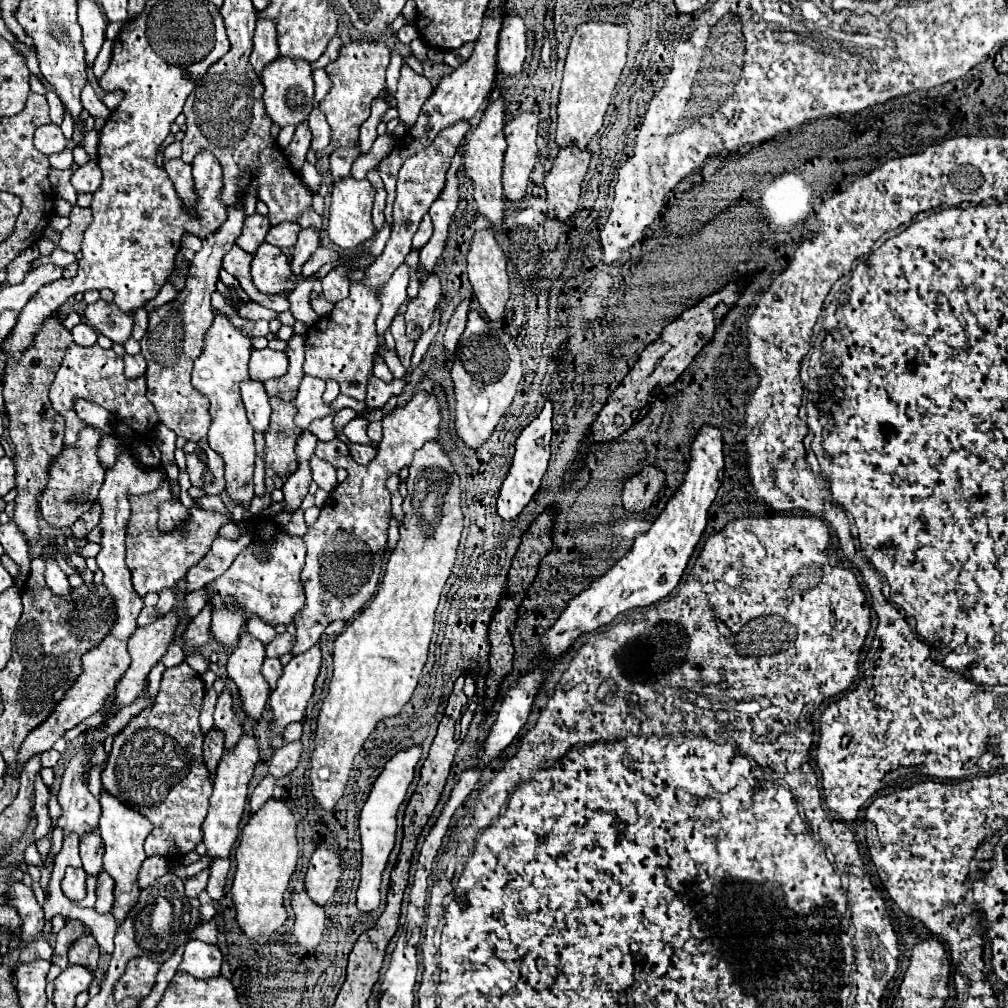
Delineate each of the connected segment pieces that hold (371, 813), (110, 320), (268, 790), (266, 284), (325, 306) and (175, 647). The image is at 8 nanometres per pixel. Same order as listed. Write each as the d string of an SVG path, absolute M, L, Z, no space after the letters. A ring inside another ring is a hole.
M417 746L397 752L387 762L387 766L379 774L379 778L375 780L375 784L371 788L371 794L369 794L363 810L361 810L359 830L361 830L361 844L363 844L363 852L361 852L363 866L361 866L361 884L359 884L359 890L357 890L357 908L361 912L373 912L381 904L379 886L381 886L381 874L383 874L383 870L387 866L389 854L391 854L393 844L395 844L395 830L397 830L395 816L397 816L397 808L403 802L409 784L413 782L415 766L417 766L419 758L421 758L421 748L417 748Z
M97 300L85 308L87 324L91 324L99 334L107 336L111 342L123 344L133 330L133 316L125 316L115 304Z
M267 774L261 782L259 782L259 786L253 790L253 796L251 796L251 800L249 800L249 804L251 804L251 812L257 812L271 796L273 796L273 786L275 786L275 778L271 776L271 774Z
M263 242L255 252L251 262L251 278L257 290L267 296L287 294L305 280L303 276L295 276L287 256L267 242Z
M317 297L310 301L312 308L321 317L329 314L334 307L333 303L330 303L323 297Z
M171 644L171 646L169 646L169 652L167 652L167 656L165 656L165 658L161 658L161 662L165 664L165 668L171 668L171 666L177 666L177 664L181 664L181 662L183 662L183 658L185 658L185 652L183 652L183 648L181 648L179 644Z

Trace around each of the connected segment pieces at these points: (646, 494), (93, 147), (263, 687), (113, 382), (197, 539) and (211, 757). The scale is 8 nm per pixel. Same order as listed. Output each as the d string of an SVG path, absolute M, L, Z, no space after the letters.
M647 466L637 476L625 482L623 486L623 508L629 512L643 512L651 506L655 496L659 494L661 486L665 482L665 474L659 468Z
M91 130L91 132L87 132L85 134L85 138L83 138L83 148L87 150L87 154L95 160L97 158L97 144L99 144L99 132L95 132L95 130Z
M247 630L241 632L241 638L227 660L229 678L239 686L241 702L251 718L259 718L265 702L269 700L269 684L261 674L265 660L265 646L261 640L251 636Z
M71 344L65 352L63 364L55 376L49 396L51 396L53 408L57 408L57 412L61 412L61 416L65 418L65 424L67 424L65 444L67 446L73 446L77 442L79 430L85 428L85 424L79 420L79 416L73 410L75 398L85 398L89 402L95 402L113 414L115 434L101 432L103 440L101 440L99 456L101 456L101 464L105 468L113 466L113 460L117 458L117 452L121 448L133 448L141 442L153 442L153 436L149 436L149 432L153 432L159 418L157 418L153 404L147 398L145 376L127 378L123 372L123 358L117 356L113 350L103 350L99 344L93 344L89 348Z
M165 478L161 486L147 494L129 494L131 502L131 518L127 522L127 566L133 574L133 588L139 596L145 596L147 592L161 592L163 588L179 584L179 580L185 578L187 570L195 566L211 548L211 542L217 538L219 528L229 522L227 516L213 510L203 510L199 506L189 508L185 524L179 528L173 528L171 532L161 532L157 528L157 508L163 502L179 500L171 492L171 482Z
M215 726L211 728L211 732L205 734L205 754L203 754L203 758L205 758L205 766L207 766L209 772L211 772L211 778L213 778L213 772L215 772L215 768L217 768L219 760L221 760L223 742L225 742L223 732L219 732Z

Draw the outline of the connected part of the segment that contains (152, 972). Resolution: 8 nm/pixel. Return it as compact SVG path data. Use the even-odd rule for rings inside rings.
M139 956L133 958L127 964L125 974L117 980L115 988L113 988L113 996L117 1002L121 1002L123 998L135 998L135 1000L143 1000L149 996L151 988L155 986L155 976L159 972L161 964L153 962L147 956Z

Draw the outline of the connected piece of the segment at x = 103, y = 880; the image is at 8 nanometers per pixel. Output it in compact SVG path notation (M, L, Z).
M103 870L97 878L97 904L95 904L95 910L97 912L111 912L113 908L113 888L115 888L115 882L113 878Z

